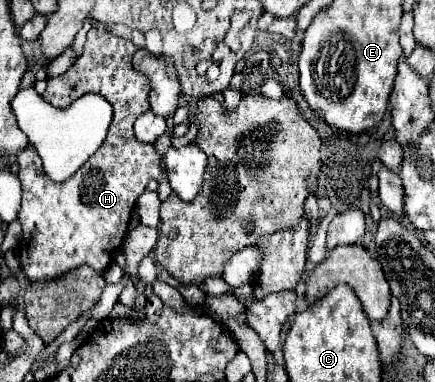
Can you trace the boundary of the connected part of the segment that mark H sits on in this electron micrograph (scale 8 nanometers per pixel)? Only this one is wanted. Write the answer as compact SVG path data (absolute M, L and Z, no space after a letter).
M91 28L77 62L63 76L47 80L43 100L51 106L67 108L79 96L93 92L101 94L113 106L115 116L105 144L101 144L73 178L61 184L45 176L41 158L33 148L27 148L17 158L19 182L23 188L23 202L17 218L23 234L17 252L21 272L31 282L57 278L81 264L105 272L125 240L137 198L143 194L149 180L161 178L161 158L153 144L139 142L133 132L133 122L149 108L149 80L133 70L133 54L135 46L131 42L113 36L105 28Z

